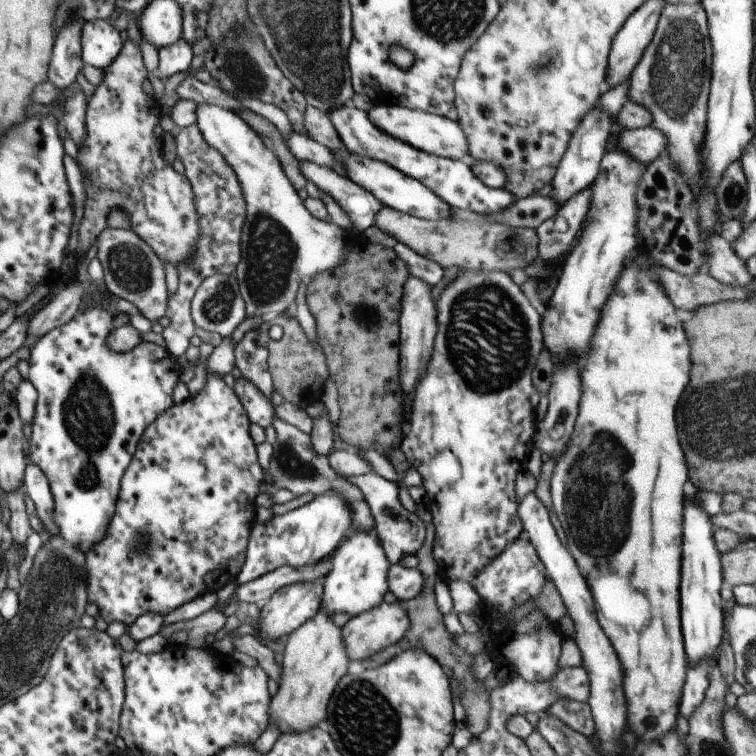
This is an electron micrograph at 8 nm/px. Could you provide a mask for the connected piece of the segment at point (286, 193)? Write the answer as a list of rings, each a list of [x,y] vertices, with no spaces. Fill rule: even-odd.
[[[198,104],[196,116],[197,125],[204,140],[212,148],[216,148],[236,172],[246,200],[246,220],[241,234],[242,260],[236,267],[240,296],[246,302],[246,318],[283,315],[288,310],[288,306],[294,302],[302,281],[308,283],[316,274],[332,270],[336,266],[340,267],[342,262],[346,262],[345,240],[349,233],[330,221],[314,218],[308,212],[304,201],[300,199],[297,190],[292,187],[288,177],[282,171],[282,166],[271,146],[239,114],[213,104]]]

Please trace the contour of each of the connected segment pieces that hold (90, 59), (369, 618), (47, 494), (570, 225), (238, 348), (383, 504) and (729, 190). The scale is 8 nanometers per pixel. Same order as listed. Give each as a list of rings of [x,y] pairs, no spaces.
[[[106,19],[84,22],[80,42],[84,64],[94,68],[110,67],[122,51],[122,36]]]
[[[384,601],[380,606],[368,610],[368,612],[362,612],[360,616],[350,618],[343,628],[341,628],[349,661],[362,662],[362,660],[368,660],[376,652],[398,644],[399,640],[410,628],[408,614],[406,614],[406,611],[399,604],[400,602],[387,604]]]
[[[34,463],[25,468],[22,487],[26,495],[34,501],[36,514],[44,526],[42,537],[47,539],[50,536],[60,536],[60,530],[54,524],[56,520],[54,493],[47,477]]]
[[[592,186],[572,196],[566,204],[559,207],[552,218],[542,222],[536,229],[539,256],[542,260],[550,262],[550,266],[560,264],[570,244],[576,240],[584,216],[590,208],[590,188]]]
[[[258,329],[246,332],[245,336],[234,347],[236,367],[242,377],[250,380],[268,400],[274,392],[273,380],[268,370],[268,350],[258,344]]]
[[[374,471],[365,475],[352,475],[347,479],[360,488],[364,500],[370,506],[374,522],[376,522],[374,530],[376,538],[380,540],[380,544],[384,548],[384,554],[386,554],[390,564],[398,564],[402,560],[402,556],[406,556],[406,554],[415,555],[424,544],[426,525],[418,518],[416,513],[409,512],[400,503],[397,484]]]
[[[739,161],[732,162],[716,188],[716,204],[720,216],[727,219],[741,219],[748,204],[747,180]]]

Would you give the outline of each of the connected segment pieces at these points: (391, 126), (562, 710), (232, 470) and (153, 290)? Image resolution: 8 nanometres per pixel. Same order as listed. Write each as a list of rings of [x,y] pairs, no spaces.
[[[376,104],[369,110],[370,122],[380,128],[382,132],[403,140],[412,148],[423,150],[431,155],[446,157],[452,160],[460,160],[468,153],[468,142],[460,128],[460,121],[453,121],[443,116],[436,116],[421,110],[410,110],[410,108],[390,105]]]
[[[558,700],[547,710],[548,714],[562,720],[566,726],[572,728],[588,738],[595,735],[595,722],[590,705],[587,702],[575,700]]]
[[[206,374],[206,386],[196,394],[190,396],[183,402],[171,406],[164,411],[158,419],[149,424],[144,434],[140,437],[132,462],[124,471],[120,481],[118,498],[116,499],[116,514],[112,516],[111,526],[108,528],[107,536],[96,547],[85,553],[84,568],[86,569],[87,602],[94,603],[98,607],[96,618],[102,618],[108,625],[112,622],[122,622],[126,626],[134,624],[140,616],[147,614],[160,614],[165,616],[173,612],[185,603],[188,603],[202,594],[217,592],[228,582],[236,580],[246,560],[246,549],[250,531],[255,520],[254,502],[259,496],[263,480],[263,470],[258,464],[256,447],[250,437],[250,420],[239,396],[218,374]]]
[[[107,227],[96,240],[97,257],[104,270],[102,282],[108,290],[120,298],[132,302],[153,323],[166,316],[166,274],[164,264],[152,254],[150,246],[138,238],[132,230]]]

